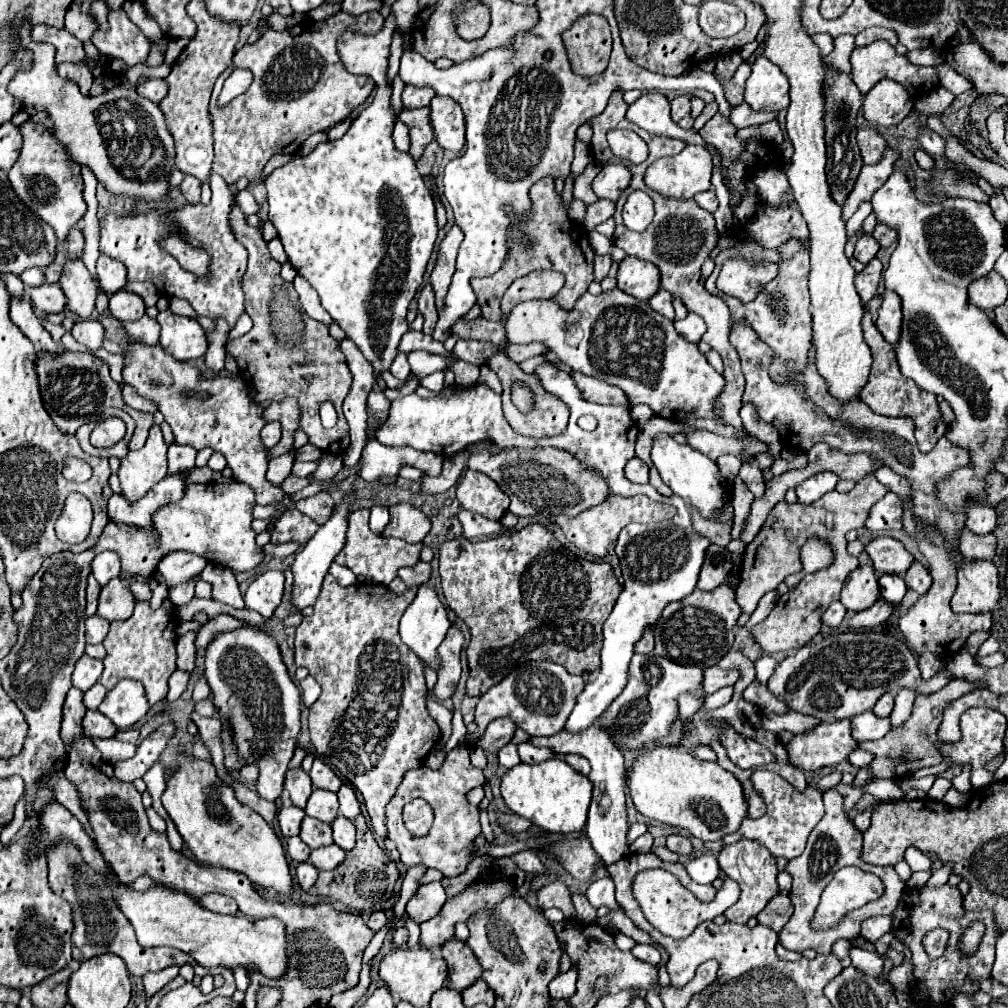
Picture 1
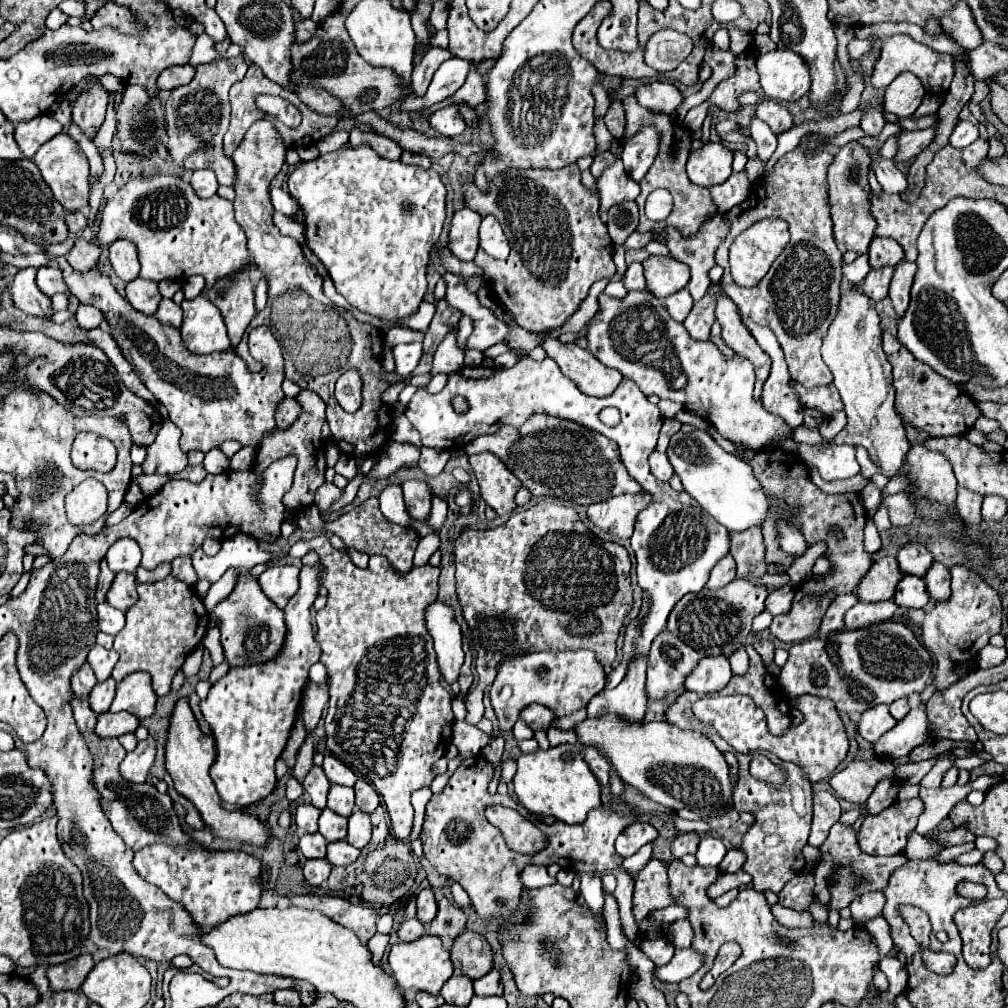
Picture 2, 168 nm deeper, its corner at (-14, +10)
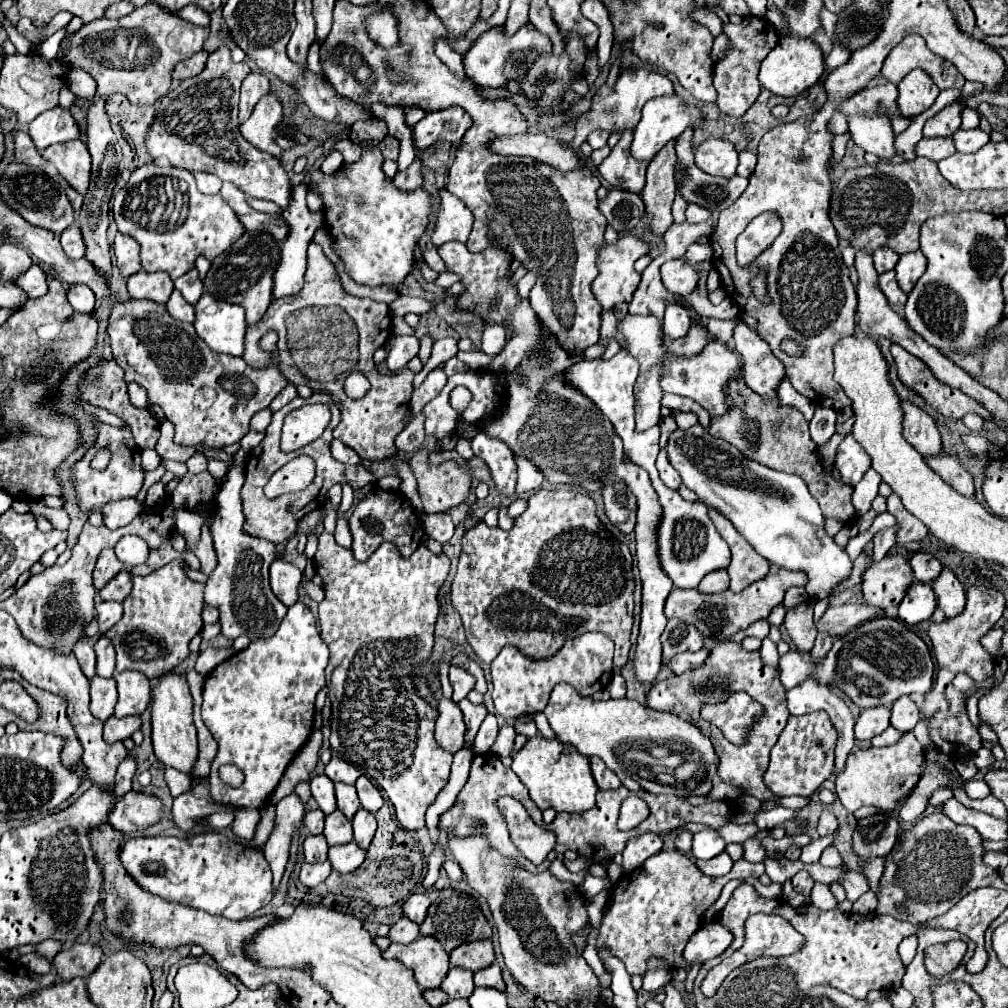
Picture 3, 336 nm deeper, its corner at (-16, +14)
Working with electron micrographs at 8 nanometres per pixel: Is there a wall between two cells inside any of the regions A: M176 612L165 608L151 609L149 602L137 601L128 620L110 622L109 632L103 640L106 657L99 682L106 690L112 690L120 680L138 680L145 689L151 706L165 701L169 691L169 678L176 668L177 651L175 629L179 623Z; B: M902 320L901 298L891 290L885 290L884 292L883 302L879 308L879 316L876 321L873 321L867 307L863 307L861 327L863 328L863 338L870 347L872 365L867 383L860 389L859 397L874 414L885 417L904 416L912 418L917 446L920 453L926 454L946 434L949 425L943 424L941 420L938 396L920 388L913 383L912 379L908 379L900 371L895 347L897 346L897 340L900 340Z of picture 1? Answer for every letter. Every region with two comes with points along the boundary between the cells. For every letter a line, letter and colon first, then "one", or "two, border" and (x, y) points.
A: one
B: two, border (875, 321), (874, 324), (879, 333), (895, 346)

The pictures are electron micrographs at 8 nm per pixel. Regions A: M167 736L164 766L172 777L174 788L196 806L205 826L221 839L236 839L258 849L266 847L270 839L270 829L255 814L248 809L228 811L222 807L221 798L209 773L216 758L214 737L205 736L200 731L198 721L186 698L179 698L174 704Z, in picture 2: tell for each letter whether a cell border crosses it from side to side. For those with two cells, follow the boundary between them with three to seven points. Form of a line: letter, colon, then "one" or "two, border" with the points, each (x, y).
A: one

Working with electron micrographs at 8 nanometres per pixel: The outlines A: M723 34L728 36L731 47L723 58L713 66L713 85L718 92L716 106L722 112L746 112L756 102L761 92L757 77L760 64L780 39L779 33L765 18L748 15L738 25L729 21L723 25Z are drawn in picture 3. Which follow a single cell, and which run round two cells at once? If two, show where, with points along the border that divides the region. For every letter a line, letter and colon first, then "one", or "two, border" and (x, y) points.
A: one

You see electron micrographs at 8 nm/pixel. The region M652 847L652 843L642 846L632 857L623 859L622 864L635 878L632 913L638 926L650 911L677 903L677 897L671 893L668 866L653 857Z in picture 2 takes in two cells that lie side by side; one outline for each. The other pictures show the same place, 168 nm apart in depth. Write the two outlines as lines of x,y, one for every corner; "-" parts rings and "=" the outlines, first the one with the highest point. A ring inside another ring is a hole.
652,843
646,844
642,846
636,854
629,857
629,859
623,859
622,868
624,868
628,874
632,875
632,877
638,876
638,873
642,871
642,869
648,865
651,858
653,858
652,847
=
653,857
638,876
634,877
632,913
636,925
639,926
650,911
677,903
677,897
671,893
667,869
666,863

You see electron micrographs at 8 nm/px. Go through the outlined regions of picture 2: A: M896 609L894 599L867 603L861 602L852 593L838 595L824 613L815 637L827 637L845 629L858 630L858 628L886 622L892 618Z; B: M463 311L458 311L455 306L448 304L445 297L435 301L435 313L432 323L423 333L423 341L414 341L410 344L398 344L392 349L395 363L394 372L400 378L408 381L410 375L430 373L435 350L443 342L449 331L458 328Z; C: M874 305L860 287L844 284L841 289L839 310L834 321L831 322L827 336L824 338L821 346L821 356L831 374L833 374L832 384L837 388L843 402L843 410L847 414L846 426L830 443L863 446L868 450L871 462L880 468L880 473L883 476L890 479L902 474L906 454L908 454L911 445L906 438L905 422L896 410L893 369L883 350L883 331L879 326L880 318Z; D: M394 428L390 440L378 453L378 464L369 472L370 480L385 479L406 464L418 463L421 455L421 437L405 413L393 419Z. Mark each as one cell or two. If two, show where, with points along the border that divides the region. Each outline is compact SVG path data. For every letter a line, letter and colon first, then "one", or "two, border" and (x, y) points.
A: two, border (858, 600), (843, 616), (844, 629)
B: two, border (422, 342), (421, 357), (413, 370)
C: one
D: two, border (390, 440), (408, 441), (420, 448)

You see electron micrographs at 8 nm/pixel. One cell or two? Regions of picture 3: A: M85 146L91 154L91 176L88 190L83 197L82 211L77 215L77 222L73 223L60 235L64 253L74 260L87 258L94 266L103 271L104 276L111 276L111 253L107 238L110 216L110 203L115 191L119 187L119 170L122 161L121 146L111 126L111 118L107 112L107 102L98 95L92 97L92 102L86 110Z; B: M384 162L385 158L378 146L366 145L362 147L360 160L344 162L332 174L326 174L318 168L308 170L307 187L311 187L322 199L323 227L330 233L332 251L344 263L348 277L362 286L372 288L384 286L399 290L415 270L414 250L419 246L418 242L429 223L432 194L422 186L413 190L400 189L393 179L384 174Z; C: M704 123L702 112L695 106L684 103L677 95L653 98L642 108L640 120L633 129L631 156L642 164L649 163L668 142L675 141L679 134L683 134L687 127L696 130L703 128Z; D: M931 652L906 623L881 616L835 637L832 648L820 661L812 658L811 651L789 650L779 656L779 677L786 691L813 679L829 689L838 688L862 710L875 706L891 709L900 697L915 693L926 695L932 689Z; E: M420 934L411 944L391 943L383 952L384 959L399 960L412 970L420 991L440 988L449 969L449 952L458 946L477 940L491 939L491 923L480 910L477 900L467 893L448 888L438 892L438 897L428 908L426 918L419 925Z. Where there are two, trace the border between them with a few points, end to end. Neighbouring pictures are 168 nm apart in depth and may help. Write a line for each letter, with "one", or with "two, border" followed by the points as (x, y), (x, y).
A: two, border (77, 221), (85, 244), (85, 256)
B: one
C: one
D: one
E: two, border (421, 935), (432, 935), (448, 953)

